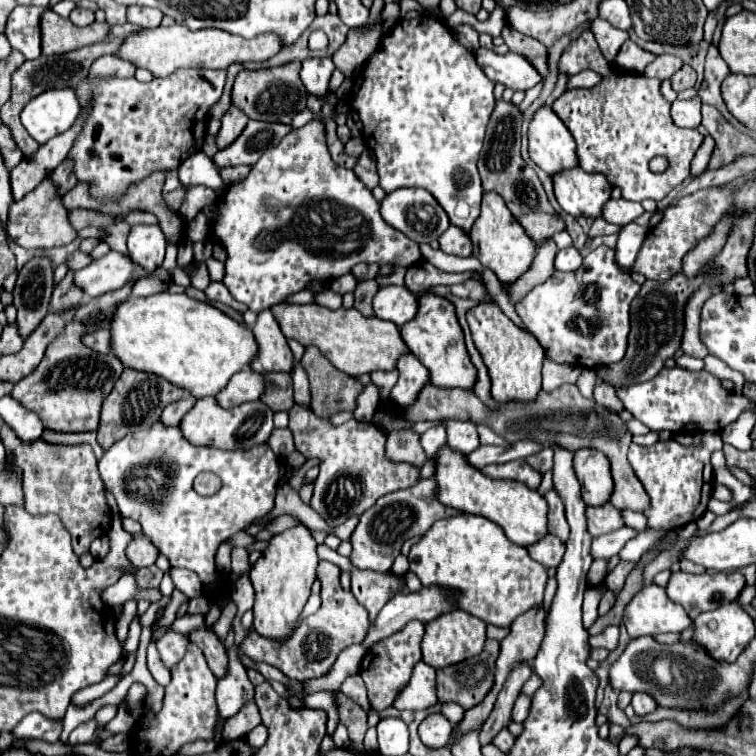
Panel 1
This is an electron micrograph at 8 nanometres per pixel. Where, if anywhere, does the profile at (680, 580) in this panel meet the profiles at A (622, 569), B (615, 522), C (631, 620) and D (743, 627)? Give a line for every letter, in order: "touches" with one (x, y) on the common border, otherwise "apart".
A: apart
B: apart
C: touches (678, 604)
D: touches (715, 608)

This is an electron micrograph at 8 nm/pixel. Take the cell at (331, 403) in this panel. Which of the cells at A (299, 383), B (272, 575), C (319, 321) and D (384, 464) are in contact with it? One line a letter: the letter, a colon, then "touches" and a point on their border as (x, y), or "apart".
A: touches (308, 381)
B: apart
C: touches (330, 361)
D: touches (317, 414)

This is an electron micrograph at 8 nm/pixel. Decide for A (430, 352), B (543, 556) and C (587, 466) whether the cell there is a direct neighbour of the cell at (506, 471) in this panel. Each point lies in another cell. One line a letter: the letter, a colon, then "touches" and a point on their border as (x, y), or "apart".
A: apart
B: apart
C: apart

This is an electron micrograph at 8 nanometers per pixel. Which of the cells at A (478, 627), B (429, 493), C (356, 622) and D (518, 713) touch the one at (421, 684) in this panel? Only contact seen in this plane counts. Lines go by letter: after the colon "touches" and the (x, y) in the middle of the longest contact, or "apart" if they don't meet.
A: touches (429, 664)
B: apart
C: apart
D: apart

